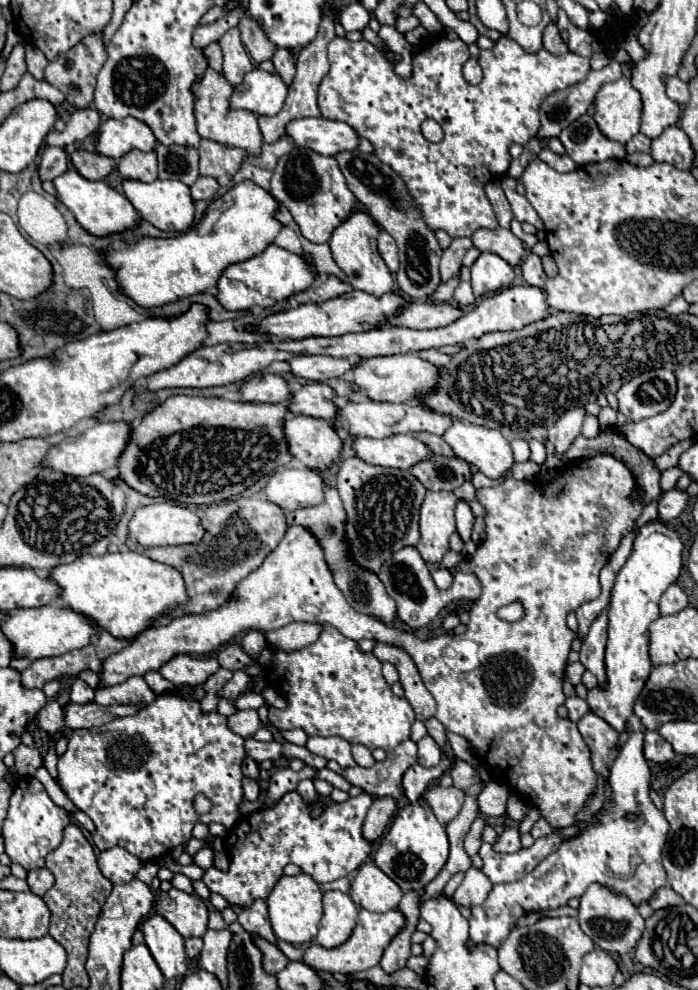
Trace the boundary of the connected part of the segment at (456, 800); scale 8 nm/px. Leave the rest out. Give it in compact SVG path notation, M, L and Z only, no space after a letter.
M430 786L426 790L426 800L432 808L432 812L436 814L436 818L446 824L450 822L462 808L464 804L464 792L458 788L442 788L442 786Z

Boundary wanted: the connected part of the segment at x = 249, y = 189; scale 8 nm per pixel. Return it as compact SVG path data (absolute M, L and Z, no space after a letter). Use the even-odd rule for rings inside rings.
M242 180L224 196L216 198L208 210L214 210L228 200L232 200L234 206L220 214L208 234L200 234L198 228L192 228L174 238L140 238L128 250L108 252L106 262L116 270L116 280L124 294L140 306L162 306L176 302L180 298L212 290L224 268L264 252L284 228L284 224L276 218L280 212L280 202L256 182Z

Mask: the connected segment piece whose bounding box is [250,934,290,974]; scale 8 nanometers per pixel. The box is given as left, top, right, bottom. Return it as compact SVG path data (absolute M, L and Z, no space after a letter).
M250 934L250 936L254 940L254 944L256 944L256 948L260 948L260 952L262 952L262 964L264 964L264 970L268 974L278 974L282 968L286 968L290 964L290 960L274 944L260 938L258 934Z

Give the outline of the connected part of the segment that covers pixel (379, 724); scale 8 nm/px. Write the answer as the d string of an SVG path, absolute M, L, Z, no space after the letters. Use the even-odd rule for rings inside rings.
M324 624L324 632L312 646L292 654L276 650L268 682L280 688L288 700L288 708L278 710L270 706L270 722L282 730L302 728L308 736L336 734L350 744L364 744L370 750L382 748L390 752L410 738L414 712L406 698L396 698L392 694L380 668L382 664L372 654L360 652L354 640L342 636L334 626Z

